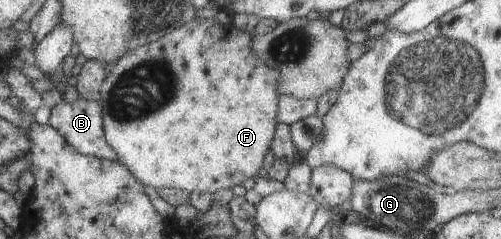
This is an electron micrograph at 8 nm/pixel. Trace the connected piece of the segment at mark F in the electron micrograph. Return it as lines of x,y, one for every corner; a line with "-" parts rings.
215,18
197,19
185,23
183,27
174,29
153,43
145,44
135,49
127,50
123,57
108,67
108,74
101,86
100,104
107,143
115,149
119,155
120,163
125,164
130,172
147,187
156,189
175,188
181,191
203,191
215,194
219,190
232,189
235,185
241,185
243,181
256,178
263,159
269,151
278,119
278,101
280,94
280,73
275,69
269,69
257,55
253,47
253,33
236,27
233,23
223,24

